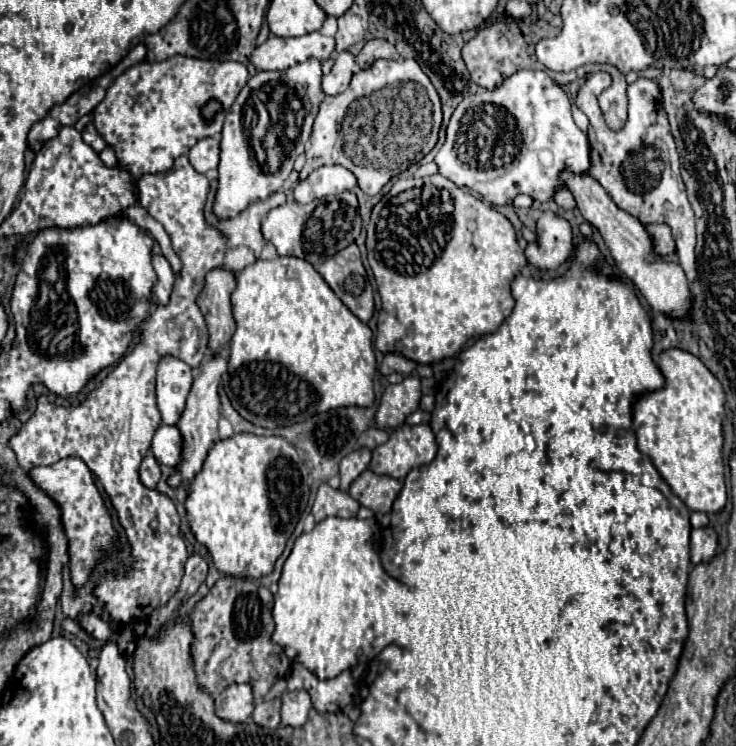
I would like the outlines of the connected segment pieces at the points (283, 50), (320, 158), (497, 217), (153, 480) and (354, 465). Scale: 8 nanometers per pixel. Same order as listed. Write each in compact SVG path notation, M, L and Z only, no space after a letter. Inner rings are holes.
M318 31L302 35L302 37L286 37L286 39L270 35L268 41L264 41L262 45L258 45L254 49L250 61L256 65L258 71L282 71L282 69L288 69L296 63L302 63L302 61L310 59L310 57L314 57L318 61L326 61L332 53L334 53L334 37L326 37Z
M378 59L368 69L354 73L344 93L324 97L320 103L300 177L306 179L322 165L342 165L356 175L360 189L374 197L392 177L420 161L436 145L440 125L440 97L420 65L414 59Z
M430 175L430 177L424 177L424 179L400 179L392 185L392 189L374 205L372 209L372 219L368 223L368 237L366 237L366 247L368 247L368 263L372 267L372 273L376 277L376 285L378 285L378 293L382 297L382 311L378 315L378 331L376 331L376 349L382 351L382 353L398 353L398 355L404 355L416 363L438 363L446 357L454 357L472 337L478 337L478 335L488 335L488 333L494 333L500 323L512 313L514 309L514 297L510 293L510 283L512 279L516 277L516 273L520 273L520 269L526 265L526 257L524 257L524 251L520 249L518 245L518 239L516 239L516 231L512 227L512 223L502 215L498 213L496 209L484 205L478 197L462 191L458 185L454 185L450 179L442 177L442 175ZM446 189L446 193L452 197L454 201L454 209L452 209L452 215L450 213L444 213L442 211L442 199L440 199L440 191Z
M148 453L148 455L144 457L142 465L140 465L140 479L142 479L142 483L144 483L146 487L150 487L150 489L154 489L156 483L158 483L158 479L160 479L160 465L158 465L158 461L154 459L152 453Z
M358 447L340 463L340 489L348 491L350 483L368 467L370 463L370 449Z

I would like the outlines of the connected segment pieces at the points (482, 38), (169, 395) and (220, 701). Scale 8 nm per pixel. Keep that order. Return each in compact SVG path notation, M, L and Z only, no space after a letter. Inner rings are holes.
M536 21L532 25L508 25L508 23L494 23L480 31L474 39L470 39L464 49L462 57L464 63L470 71L470 77L484 89L494 89L500 87L502 81L510 75L514 75L520 69L544 69L542 63L538 63L534 55L534 47L540 39L554 37L558 35L558 27L546 23L546 21Z
M164 357L158 367L158 383L156 383L156 399L158 409L162 413L162 423L176 425L184 407L186 397L192 387L192 369L176 359Z
M244 683L244 685L230 685L214 699L214 703L216 703L216 707L220 711L218 715L222 719L232 721L232 723L246 721L252 715L252 709L254 709L252 687L248 683Z

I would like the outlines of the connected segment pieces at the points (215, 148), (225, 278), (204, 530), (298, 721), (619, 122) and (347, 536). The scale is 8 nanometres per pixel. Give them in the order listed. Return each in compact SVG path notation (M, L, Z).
M206 137L190 149L188 159L198 173L206 173L206 171L218 167L218 155L220 155L220 139Z
M216 267L206 273L206 285L198 295L198 305L206 317L210 333L210 351L224 351L226 343L232 339L236 321L232 315L230 295L236 287L234 271L226 267Z
M238 433L214 443L202 471L190 481L184 505L190 531L210 551L218 571L240 579L260 579L272 573L308 495L310 473L292 443L284 437Z
M286 691L282 695L282 725L302 727L312 709L308 691Z
M594 65L594 71L606 71L610 73L612 84L608 89L604 89L598 97L598 105L604 113L606 125L612 131L620 131L626 123L626 111L628 111L628 97L626 97L626 75L620 73L612 65Z
M326 517L310 533L302 533L288 559L284 561L280 583L278 583L278 593L274 595L274 607L272 607L272 617L276 623L276 629L272 633L272 641L284 647L284 653L288 659L302 663L308 667L318 679L332 679L340 675L342 671L350 669L358 661L358 651L364 645L364 639L368 633L374 633L372 645L376 651L382 651L386 645L398 645L402 649L410 647L420 647L426 641L426 631L430 631L436 621L436 615L446 613L448 609L426 609L424 605L424 593L414 591L416 595L420 593L422 597L416 597L416 609L420 609L420 621L412 625L408 621L406 625L406 613L404 613L404 603L412 597L410 589L402 583L398 583L394 577L386 575L382 569L380 557L372 547L372 535L376 529L374 519L342 519L342 517Z

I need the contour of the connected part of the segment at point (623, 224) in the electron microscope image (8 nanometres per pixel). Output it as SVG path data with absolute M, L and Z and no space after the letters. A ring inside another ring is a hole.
M566 171L562 175L562 179L564 179L564 185L574 193L574 199L578 203L578 211L582 213L582 217L600 231L618 269L632 279L632 283L640 289L640 293L650 303L650 307L668 317L684 317L692 307L692 297L690 297L688 279L686 279L682 267L678 263L664 263L664 261L648 263L646 261L646 257L658 259L658 255L652 249L652 239L648 237L644 225L638 223L638 219L634 219L630 213L622 211L606 195L606 191L600 187L600 183L594 181L594 177L590 173L574 175L574 173Z

